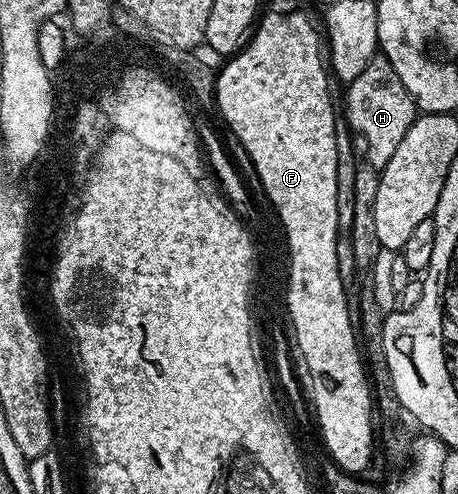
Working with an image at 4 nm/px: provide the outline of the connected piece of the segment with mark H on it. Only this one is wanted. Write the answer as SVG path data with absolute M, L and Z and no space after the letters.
M376 54L369 66L365 66L365 70L361 70L361 74L346 85L345 91L347 97L343 100L343 108L341 104L341 112L351 128L351 135L361 145L362 155L363 152L367 155L366 163L376 170L382 170L389 158L393 158L397 146L401 146L401 138L405 138L409 126L413 126L417 115L413 98L409 90L405 90L401 78L397 78L397 70L393 70L389 58L382 54Z

